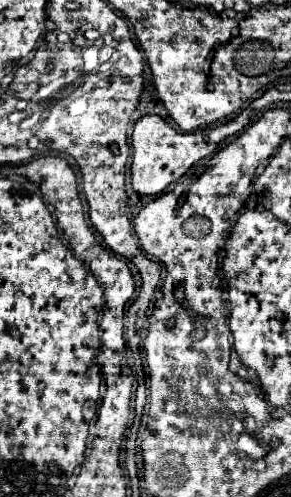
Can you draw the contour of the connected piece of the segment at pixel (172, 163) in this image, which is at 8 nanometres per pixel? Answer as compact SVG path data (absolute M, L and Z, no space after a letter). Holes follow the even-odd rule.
M245 109L233 121L225 125L217 125L211 129L195 131L195 133L177 133L173 127L169 127L161 117L147 115L141 117L135 123L133 135L131 135L131 145L133 145L133 163L131 163L131 185L135 193L139 195L161 195L169 185L177 183L189 167L193 167L203 155L211 155L219 149L221 141L225 141L229 135L240 133L250 123L251 110ZM242 122L242 127L239 127Z

